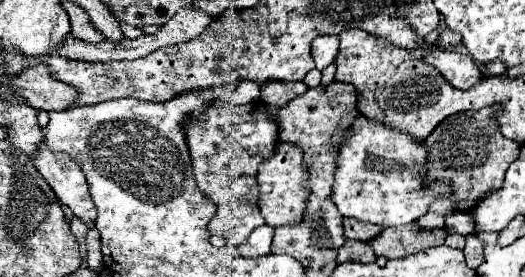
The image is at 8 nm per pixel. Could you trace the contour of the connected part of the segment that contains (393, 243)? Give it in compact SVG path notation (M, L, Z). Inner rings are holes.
M402 225L402 227L384 229L380 235L372 237L368 245L374 249L376 257L400 259L418 251L424 251L428 247L442 245L444 239L446 239L444 229L436 229L428 233L418 229L416 225Z

